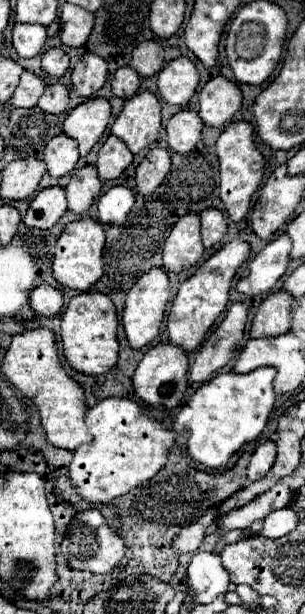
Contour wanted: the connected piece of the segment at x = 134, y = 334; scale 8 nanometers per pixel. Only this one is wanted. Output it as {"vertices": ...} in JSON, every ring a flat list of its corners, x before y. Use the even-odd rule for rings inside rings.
{"vertices":[[152,268,150,272,142,274,140,280,132,286,132,290,128,292,128,298,126,298,122,322,124,322,126,338,134,350,144,348,148,342,152,342,158,336,168,300,170,300,170,280,168,280,168,274,164,268]]}

